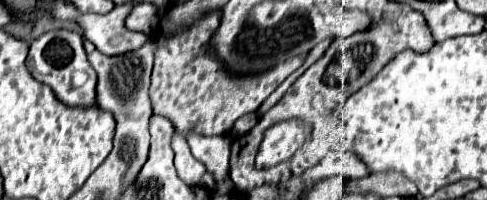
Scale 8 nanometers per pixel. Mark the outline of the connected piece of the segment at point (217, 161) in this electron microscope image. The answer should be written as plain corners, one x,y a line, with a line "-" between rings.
186,133
184,137
190,145
192,155
204,163
206,171
210,171
214,175
216,181
222,181
222,177
228,177
230,173
230,137
200,137
200,135
192,135

